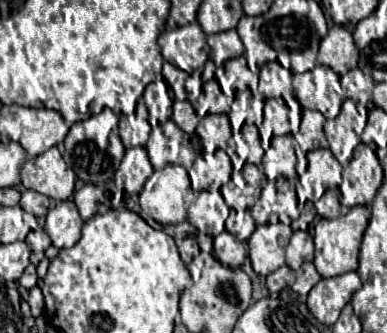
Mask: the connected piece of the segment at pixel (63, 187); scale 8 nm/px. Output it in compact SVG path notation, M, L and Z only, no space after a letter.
M53 146L35 158L27 158L21 168L21 182L25 188L61 202L73 195L75 172L65 164L59 150Z

